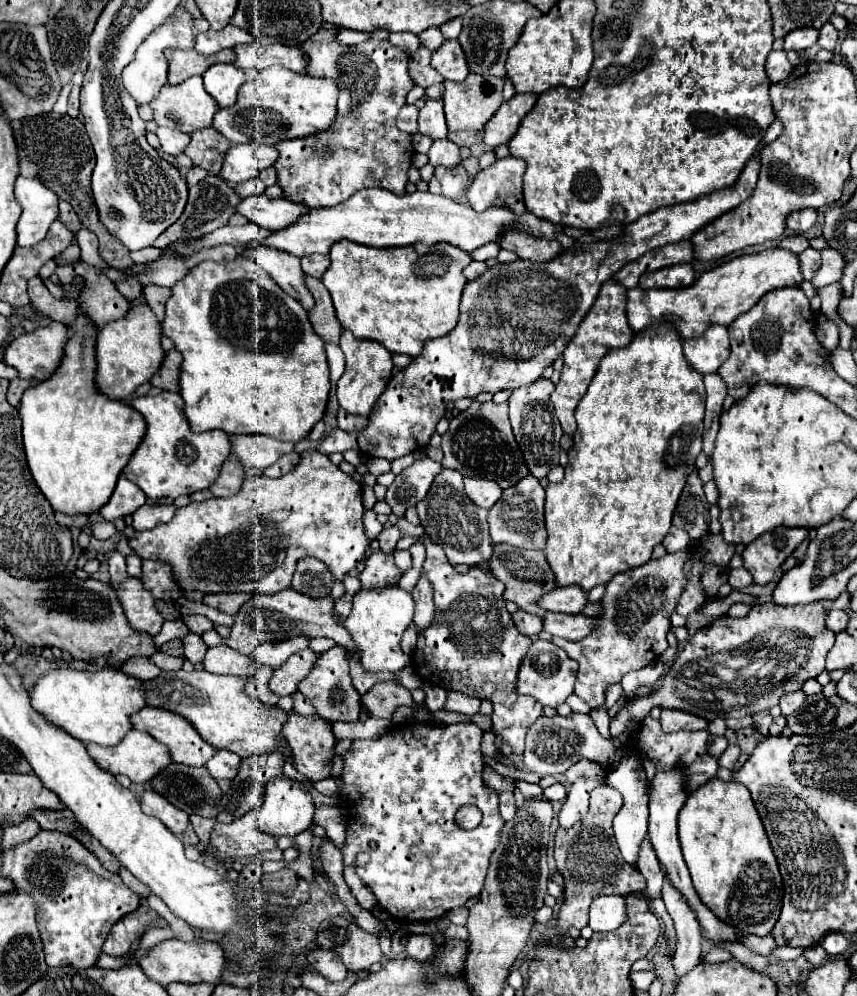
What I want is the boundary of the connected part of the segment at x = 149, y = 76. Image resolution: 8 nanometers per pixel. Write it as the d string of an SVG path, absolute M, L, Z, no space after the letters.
M180 6L180 8L176 8L176 12L170 16L168 24L158 26L158 28L142 42L142 46L136 50L134 60L124 68L124 72L122 72L122 82L124 82L124 88L130 92L130 96L132 96L138 104L148 104L148 102L152 102L152 98L158 94L158 90L166 84L168 60L166 60L166 56L164 56L164 50L168 50L168 48L178 48L178 50L194 48L194 40L196 40L194 18L190 16L190 12L188 12L184 6Z

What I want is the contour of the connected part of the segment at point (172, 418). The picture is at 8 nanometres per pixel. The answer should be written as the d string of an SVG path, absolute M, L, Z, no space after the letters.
M162 392L158 396L136 396L130 400L130 406L138 410L146 420L146 434L122 474L140 486L140 490L152 498L178 498L182 494L192 494L196 490L208 488L218 472L222 462L230 454L228 434L222 430L208 430L196 434L190 430L184 416L184 402L178 392Z

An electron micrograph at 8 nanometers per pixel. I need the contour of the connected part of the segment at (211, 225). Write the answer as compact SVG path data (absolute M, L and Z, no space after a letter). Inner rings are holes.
M206 176L204 180L200 180L196 186L190 188L190 196L188 196L188 204L184 208L184 214L166 230L158 236L158 240L154 242L156 248L164 248L170 242L176 242L178 238L198 238L202 234L212 232L214 228L226 226L228 218L236 212L236 206L240 204L240 196L218 176Z

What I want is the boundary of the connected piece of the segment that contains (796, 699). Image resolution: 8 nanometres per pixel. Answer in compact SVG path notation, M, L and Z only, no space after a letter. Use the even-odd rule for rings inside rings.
M798 690L798 692L792 692L792 694L784 694L782 698L780 698L780 710L782 710L782 716L790 716L794 710L798 710L800 706L802 706L802 702L804 702L804 692L802 690Z

